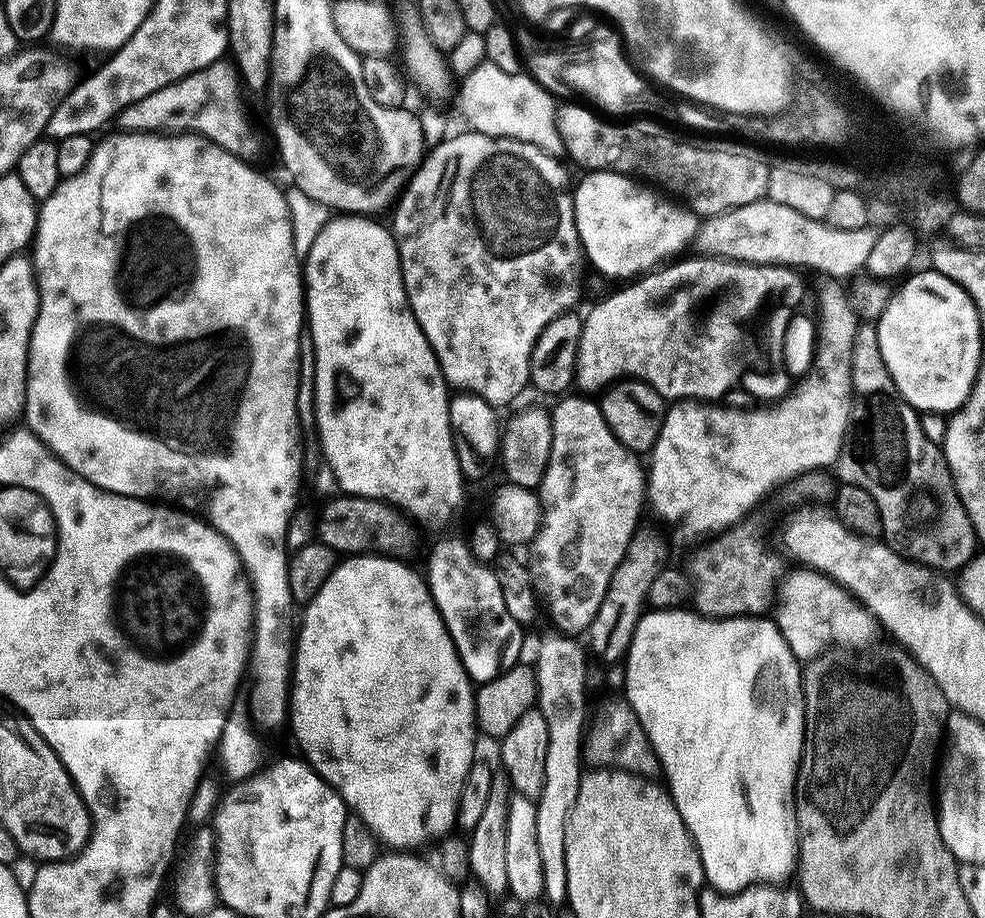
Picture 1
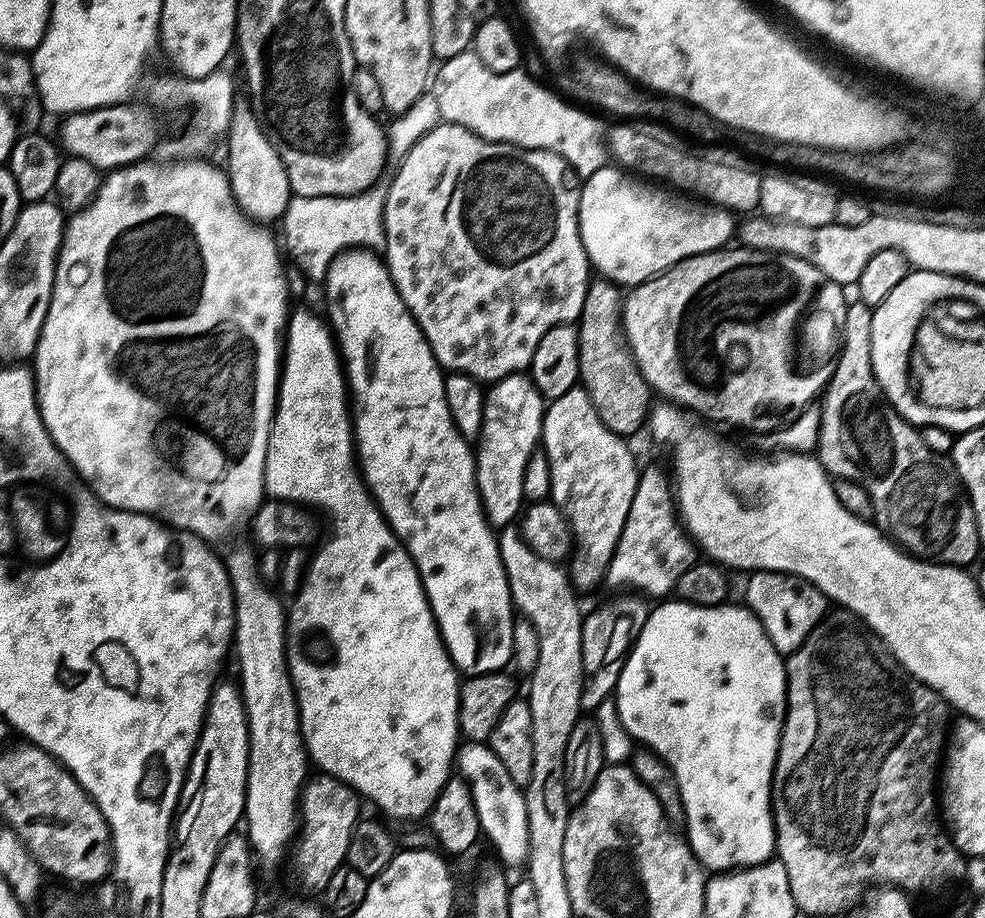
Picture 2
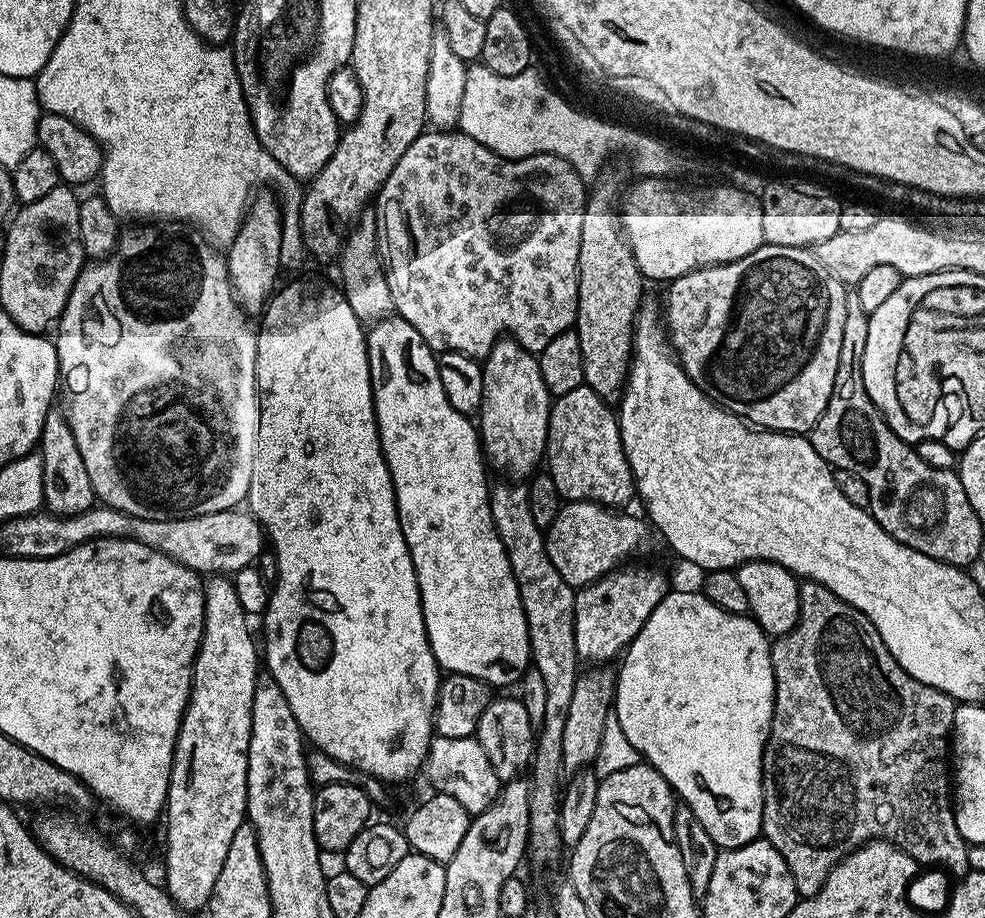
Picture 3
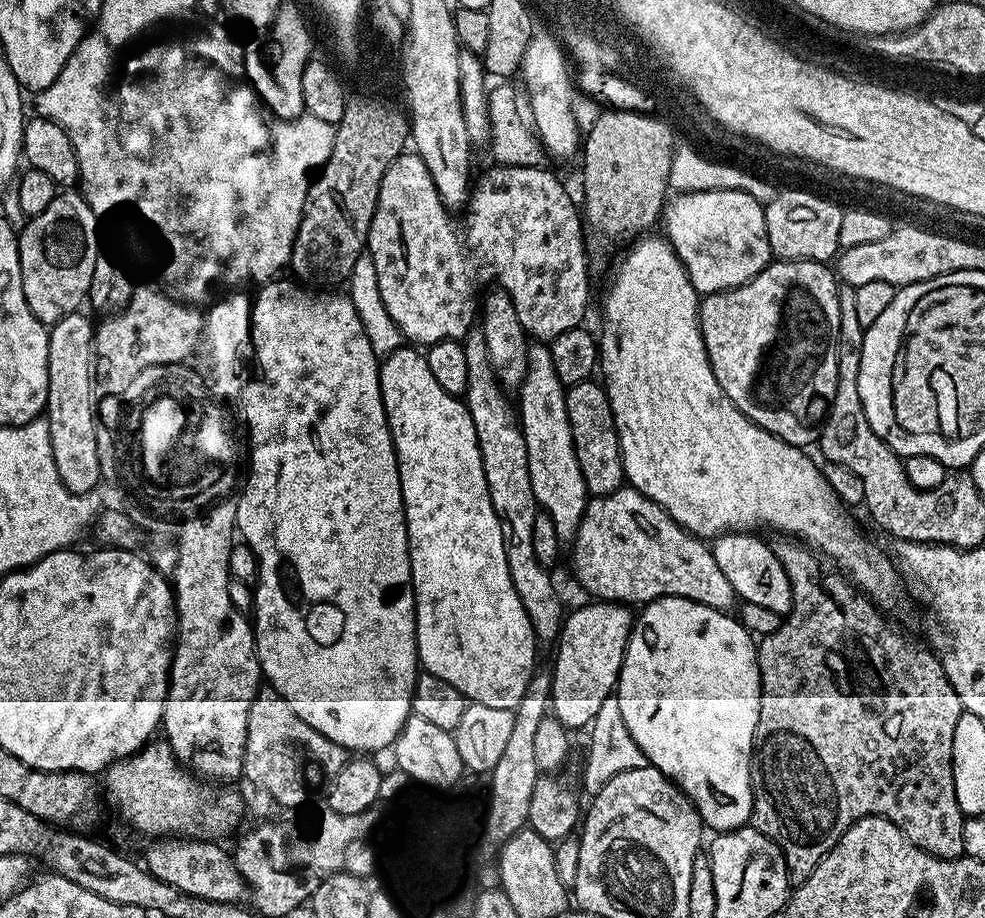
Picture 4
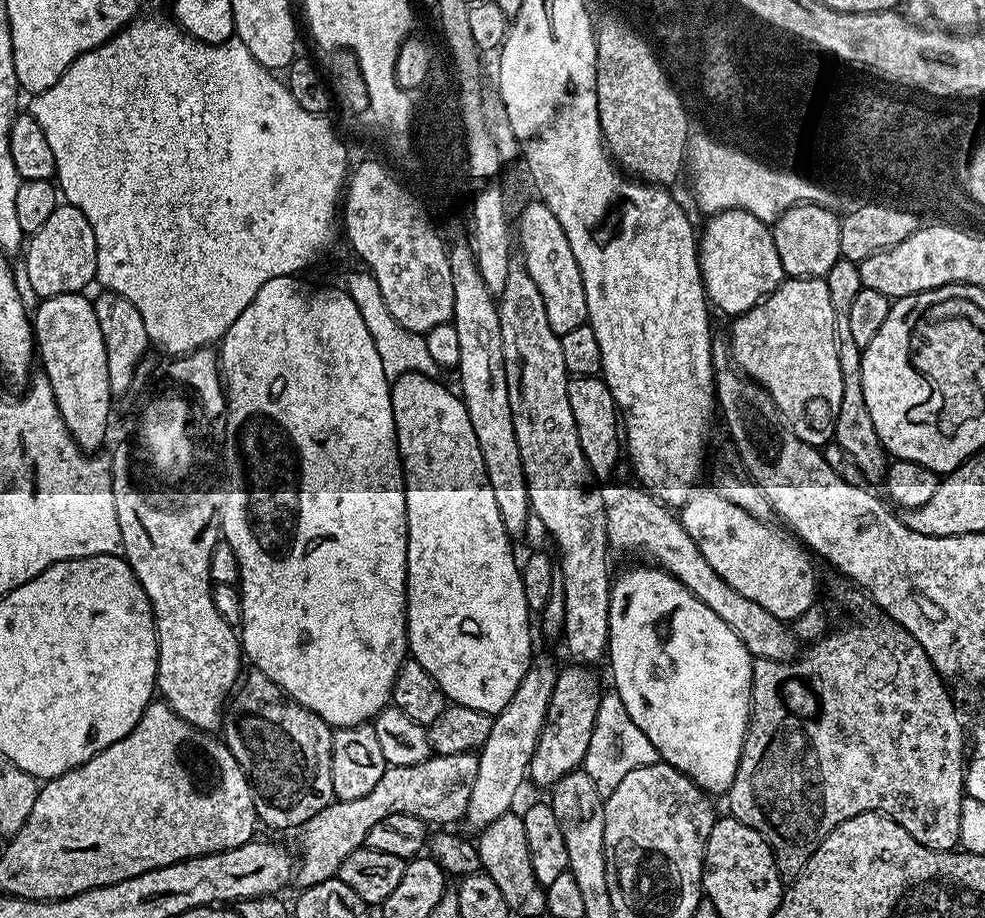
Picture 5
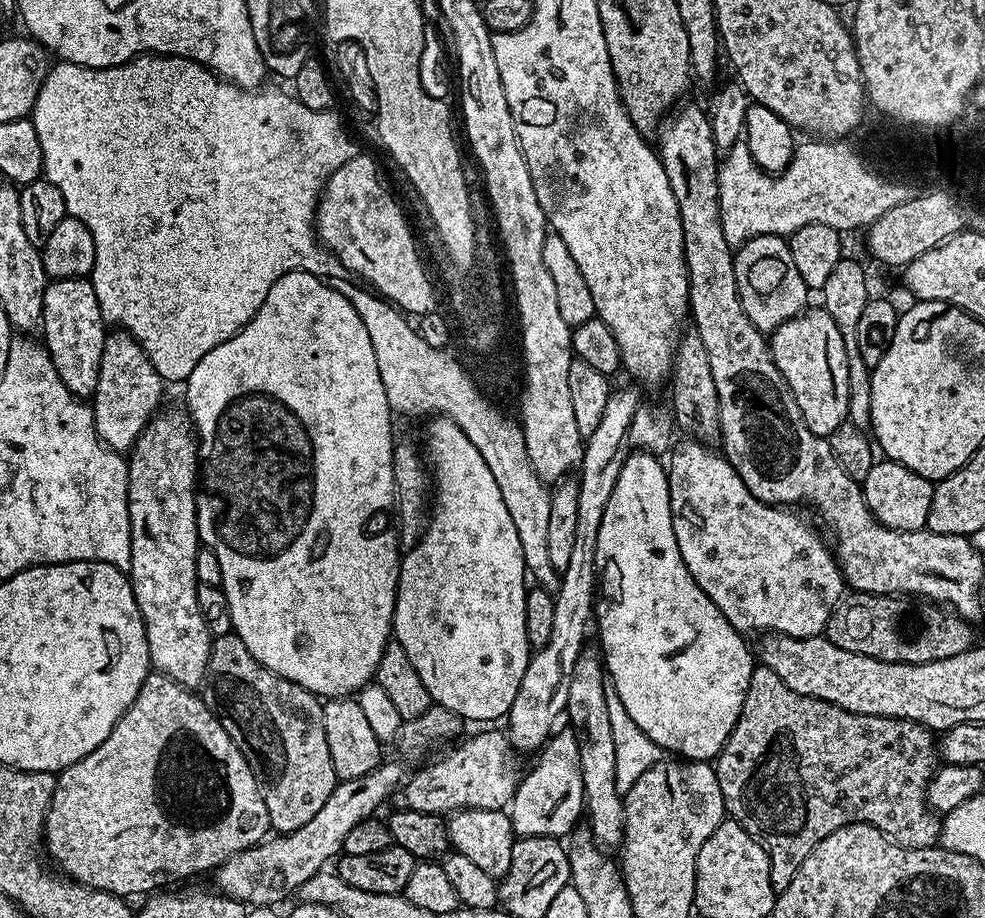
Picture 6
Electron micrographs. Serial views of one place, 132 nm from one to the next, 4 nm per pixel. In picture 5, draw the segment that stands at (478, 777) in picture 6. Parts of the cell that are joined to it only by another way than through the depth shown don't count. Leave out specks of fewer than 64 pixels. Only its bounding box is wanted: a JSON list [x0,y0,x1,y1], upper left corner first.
[298,752,478,888]

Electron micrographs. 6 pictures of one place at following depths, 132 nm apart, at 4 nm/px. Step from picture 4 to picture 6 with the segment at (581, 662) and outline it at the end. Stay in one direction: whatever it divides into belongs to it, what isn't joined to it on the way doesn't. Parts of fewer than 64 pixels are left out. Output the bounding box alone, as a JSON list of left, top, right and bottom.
[510,730,586,838]

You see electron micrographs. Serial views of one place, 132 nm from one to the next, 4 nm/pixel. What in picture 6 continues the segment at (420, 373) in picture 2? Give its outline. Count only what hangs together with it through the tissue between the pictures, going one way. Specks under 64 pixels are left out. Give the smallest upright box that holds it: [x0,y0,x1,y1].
[392,415,530,721]

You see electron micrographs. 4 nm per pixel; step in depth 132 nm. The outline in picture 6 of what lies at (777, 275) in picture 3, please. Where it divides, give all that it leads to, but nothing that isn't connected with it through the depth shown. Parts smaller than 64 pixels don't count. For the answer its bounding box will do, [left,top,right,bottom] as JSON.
[770,306,850,436]

